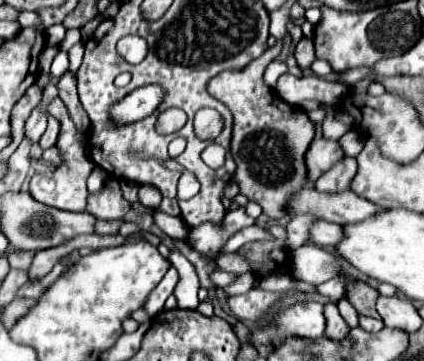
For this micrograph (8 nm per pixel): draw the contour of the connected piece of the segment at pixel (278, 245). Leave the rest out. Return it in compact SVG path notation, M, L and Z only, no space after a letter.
M281 225L265 227L265 231L275 237L269 241L253 241L245 243L237 253L243 255L255 273L255 277L271 277L271 275L291 275L291 257L285 247L287 231Z

